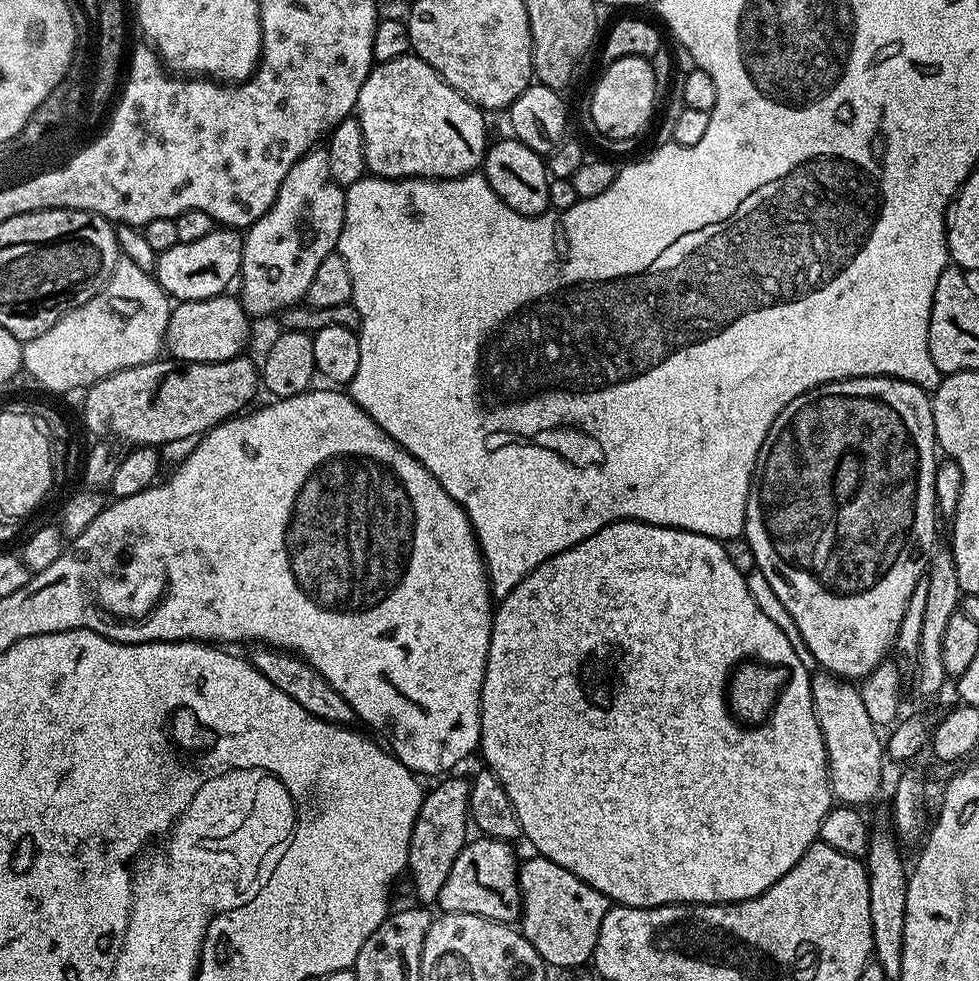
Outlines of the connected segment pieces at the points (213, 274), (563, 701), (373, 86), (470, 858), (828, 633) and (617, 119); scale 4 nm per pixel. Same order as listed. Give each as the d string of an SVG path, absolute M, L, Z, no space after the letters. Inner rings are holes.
M216 226L206 238L170 246L156 258L156 283L173 301L205 300L225 295L240 275L244 236L227 226Z
M615 520L590 538L539 564L530 575L522 578L522 582L518 582L518 586L514 586L514 590L510 590L510 594L503 596L494 608L490 650L480 695L479 755L484 755L484 760L488 763L485 764L487 771L495 774L502 786L506 786L510 802L514 802L514 814L518 814L523 839L528 839L539 855L570 870L570 874L594 886L594 890L607 896L609 901L626 908L660 908L664 904L737 904L740 900L760 896L800 861L811 844L817 843L822 818L826 818L828 811L834 807L832 788L828 784L828 755L812 705L812 676L802 666L798 655L794 654L794 646L790 646L786 634L782 634L782 630L778 630L778 626L774 626L774 622L755 604L747 589L745 573L736 569L735 562L728 557L724 548L727 547L721 541L697 532L683 532L681 528L660 528L657 524L646 524L639 520Z
M415 54L373 67L358 94L354 116L362 126L368 172L386 180L457 180L483 165L490 144L488 132L484 129L485 113L458 90L451 88L425 60Z
M483 839L465 843L464 849L454 858L446 886L442 886L438 908L441 913L465 912L478 914L488 920L516 922L520 919L520 873L518 859L511 843L506 840Z
M857 376L847 380L836 380L821 388L810 390L794 402L787 404L774 418L774 426L762 442L762 450L756 459L756 473L752 476L750 494L746 502L743 539L756 559L755 567L766 576L770 587L778 596L782 606L794 618L798 634L802 634L810 654L823 671L839 676L841 680L860 682L881 667L893 651L898 628L906 614L910 594L914 586L925 579L936 544L936 522L938 513L935 498L935 472L938 463L938 445L934 430L934 414L929 393L909 380L894 380L890 376Z
M627 56L611 61L608 69L600 76L596 89L592 92L592 101L588 104L588 112L592 115L592 124L608 140L632 140L652 120L652 111L656 108L656 79L651 59L647 56Z

